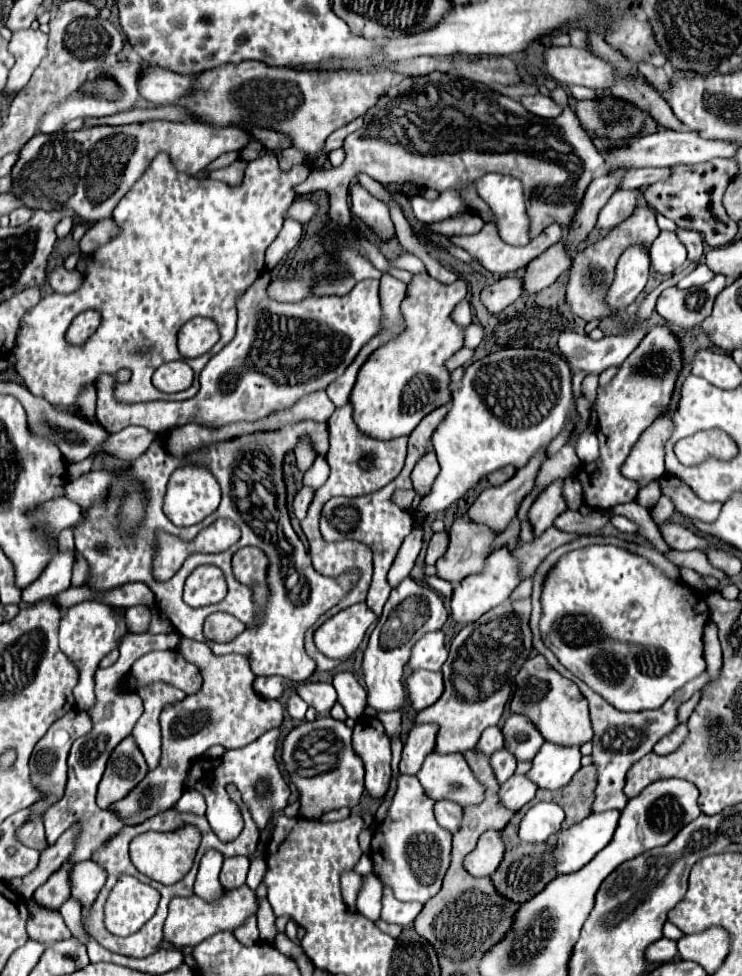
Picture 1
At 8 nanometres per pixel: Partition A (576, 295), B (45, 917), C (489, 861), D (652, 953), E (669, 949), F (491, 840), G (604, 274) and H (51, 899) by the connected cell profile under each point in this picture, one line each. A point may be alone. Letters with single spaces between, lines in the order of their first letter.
A G
B
C F
D E
H

